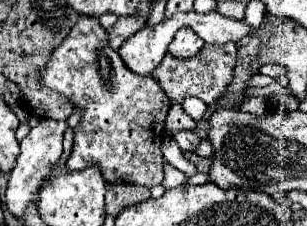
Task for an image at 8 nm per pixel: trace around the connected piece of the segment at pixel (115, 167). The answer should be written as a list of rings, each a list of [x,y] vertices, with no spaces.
[[[80,17],[68,37],[52,51],[50,61],[40,71],[40,83],[48,89],[54,89],[70,99],[74,109],[82,111],[80,123],[74,127],[74,145],[72,153],[66,161],[68,171],[80,171],[86,167],[100,167],[102,177],[106,183],[126,181],[134,185],[154,187],[160,185],[164,179],[164,155],[162,155],[162,135],[164,135],[164,121],[170,111],[170,99],[162,91],[162,87],[152,77],[134,75],[126,69],[120,55],[108,45],[108,35],[100,27],[98,19],[94,17]]]

